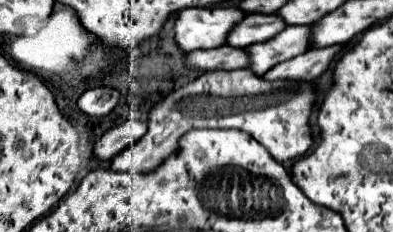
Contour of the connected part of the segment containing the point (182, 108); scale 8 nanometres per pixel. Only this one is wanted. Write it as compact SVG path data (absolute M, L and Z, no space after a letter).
M250 69L208 71L160 101L148 115L148 133L116 155L110 169L130 175L154 171L178 149L180 137L192 129L240 129L264 145L278 163L286 163L302 157L314 143L310 129L314 105L314 81L266 81Z

